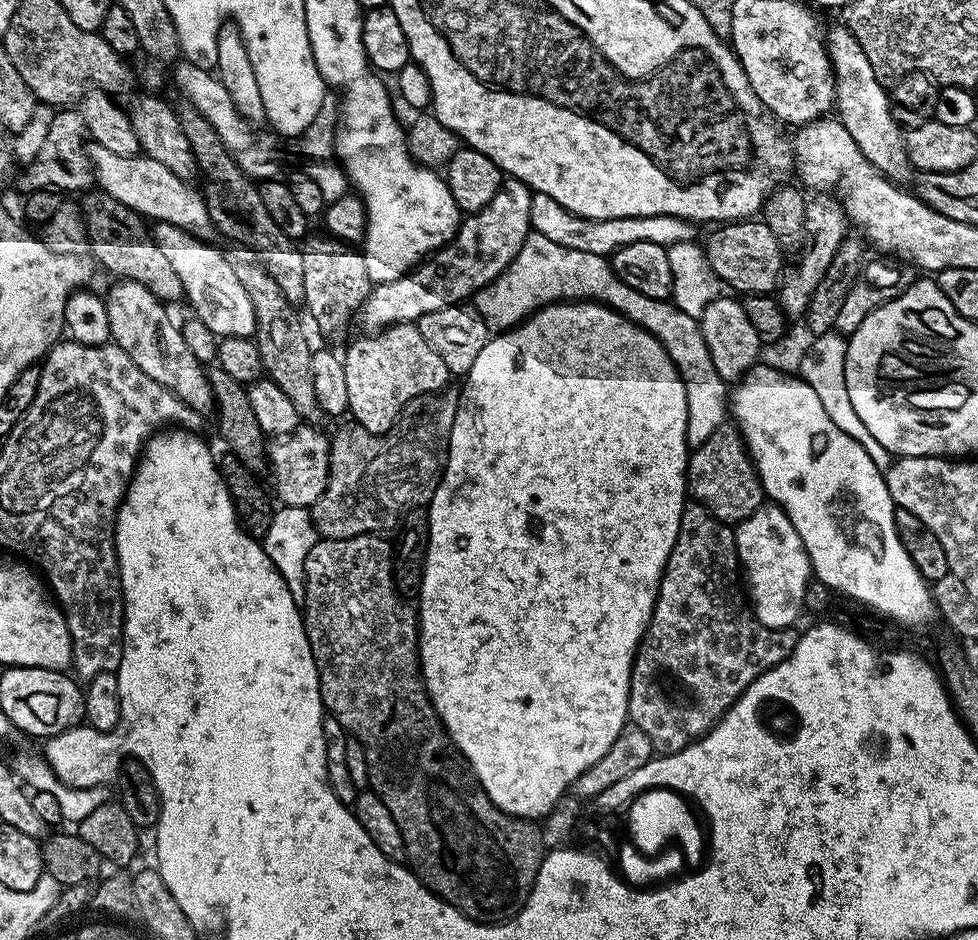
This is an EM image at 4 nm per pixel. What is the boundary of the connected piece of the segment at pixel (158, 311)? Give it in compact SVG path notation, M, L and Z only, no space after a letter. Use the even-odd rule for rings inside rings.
M120 280L113 284L116 285L109 290L108 296L106 295L111 343L116 344L122 350L126 350L126 354L130 354L134 366L138 366L138 370L142 370L142 374L146 374L148 377L154 378L154 382L166 386L166 390L173 392L187 408L194 409L198 414L204 414L208 411L211 413L214 403L205 365L200 364L198 358L194 358L190 346L186 346L177 321L172 321L168 317L167 310L164 309L167 308L165 301L159 300L154 293L146 290L146 286L142 286L133 280Z

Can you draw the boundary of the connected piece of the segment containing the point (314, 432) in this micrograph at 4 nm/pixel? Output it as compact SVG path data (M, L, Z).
M301 423L299 428L292 432L287 432L284 437L273 441L267 449L268 474L272 476L273 495L278 496L277 501L285 508L307 508L311 509L312 505L322 498L322 494L328 485L328 471L330 470L330 454L332 445L329 437L323 436L311 423Z

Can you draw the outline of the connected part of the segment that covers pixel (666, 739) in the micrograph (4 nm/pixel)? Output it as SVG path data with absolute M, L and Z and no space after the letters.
M685 503L678 538L664 567L656 605L652 607L648 629L636 647L630 674L628 720L645 732L657 753L672 756L707 734L760 675L780 664L794 650L798 639L795 631L762 626L752 613L737 576L741 568L733 525L723 524L700 504Z

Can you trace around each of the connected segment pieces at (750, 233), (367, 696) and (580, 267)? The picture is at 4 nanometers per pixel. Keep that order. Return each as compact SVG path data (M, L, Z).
M760 218L724 222L721 228L716 228L709 234L708 244L706 243L708 261L714 274L727 287L729 284L730 287L737 288L740 294L775 293L785 267L784 256L780 253L780 240L776 235L777 229L765 224Z
M369 534L367 536L355 536L354 538L342 538L341 540L317 539L315 546L310 550L310 554L306 554L306 562L304 563L304 598L302 601L302 615L304 617L304 633L310 642L310 650L314 654L314 662L316 669L320 675L320 697L324 703L324 711L327 715L336 717L336 720L345 730L345 733L351 739L358 741L364 748L366 754L366 762L368 763L368 782L367 787L378 794L378 798L382 798L382 802L386 802L386 810L390 810L390 815L394 818L394 822L398 822L398 830L402 830L402 842L404 843L404 854L406 857L407 867L412 869L414 875L425 884L428 889L436 896L441 896L450 906L454 906L462 914L466 914L472 920L477 920L479 924L491 924L493 922L503 922L511 920L513 916L517 916L524 908L528 896L532 892L534 882L538 878L538 870L542 866L546 855L546 849L542 840L541 825L534 820L523 820L517 816L511 816L502 811L498 806L494 806L494 802L490 802L488 795L480 789L480 784L476 780L476 776L468 767L468 761L464 759L462 753L457 750L456 745L448 739L448 732L444 728L443 722L438 718L438 714L432 705L432 699L428 697L428 692L424 688L424 678L420 674L420 622L418 612L415 607L404 608L405 601L401 599L396 591L396 583L392 580L392 561L394 559L394 548L390 543L387 544L385 537L380 534Z
M531 231L514 262L510 262L510 266L493 284L476 293L474 303L489 330L507 330L515 328L521 320L527 320L545 304L563 300L580 302L585 298L608 305L662 342L674 366L680 371L684 389L688 392L686 442L689 449L702 446L702 442L706 442L706 438L710 438L710 434L714 434L714 430L725 423L726 381L718 374L718 370L714 370L714 362L710 358L710 350L706 350L697 317L683 314L660 316L654 313L655 301L626 286L626 282L614 274L611 263L605 257L586 254L586 250L558 246L558 242L550 242L550 238Z

